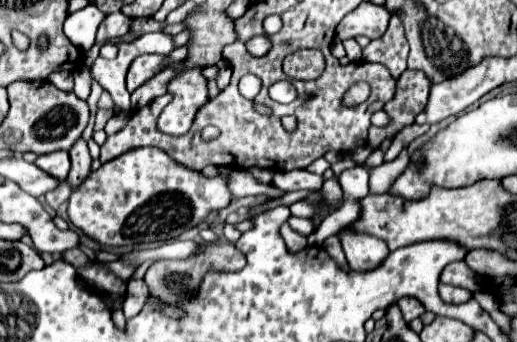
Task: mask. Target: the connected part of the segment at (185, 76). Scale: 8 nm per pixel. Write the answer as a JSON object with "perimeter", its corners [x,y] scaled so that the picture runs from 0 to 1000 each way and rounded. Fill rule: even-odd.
{"perimeter":[[[364,202],[333,231],[325,249],[325,272],[337,278],[337,289],[313,319],[302,371],[313,389],[348,401],[364,389],[379,319],[395,295],[402,295],[402,260],[398,260],[398,231],[387,213],[391,202]]]}

